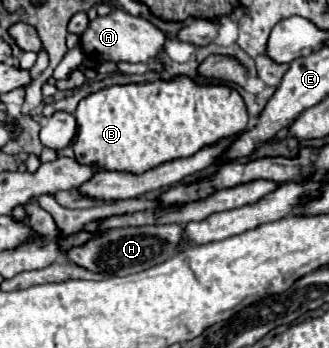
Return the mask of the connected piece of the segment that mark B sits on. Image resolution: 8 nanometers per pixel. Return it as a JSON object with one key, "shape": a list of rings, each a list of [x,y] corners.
{"shape":[[[184,74],[174,76],[172,80],[154,80],[146,84],[116,84],[102,88],[82,98],[74,116],[78,128],[72,148],[80,164],[96,164],[106,170],[138,174],[174,158],[192,156],[200,148],[248,128],[248,112],[244,100],[234,88],[226,84],[198,84]]]}

